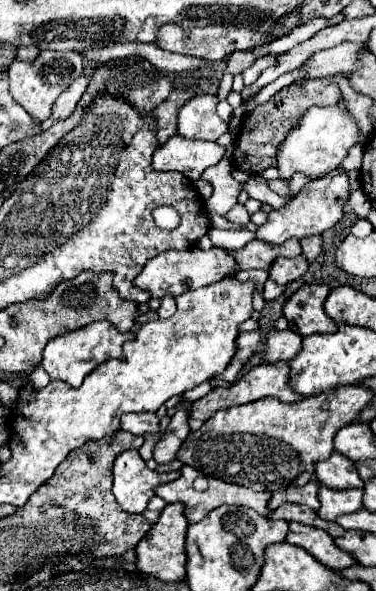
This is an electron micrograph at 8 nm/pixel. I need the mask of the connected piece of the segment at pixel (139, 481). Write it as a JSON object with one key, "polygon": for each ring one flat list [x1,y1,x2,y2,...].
{"polygon":[[136,449,124,451,114,461,114,497,128,513,142,513,154,495,154,487,180,477,180,471,150,471]]}

